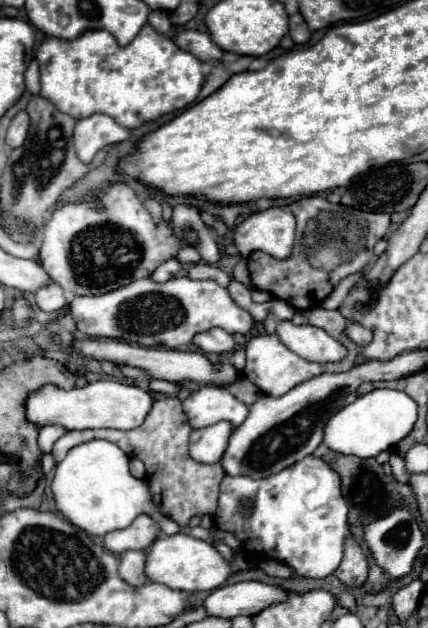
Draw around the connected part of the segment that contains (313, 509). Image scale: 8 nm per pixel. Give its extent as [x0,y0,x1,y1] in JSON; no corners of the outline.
[213,457,350,577]

